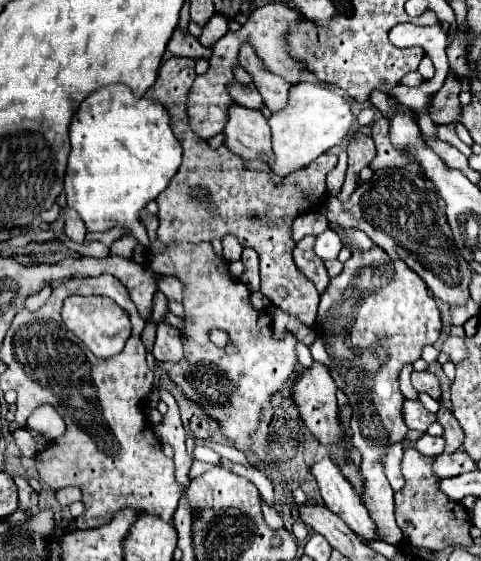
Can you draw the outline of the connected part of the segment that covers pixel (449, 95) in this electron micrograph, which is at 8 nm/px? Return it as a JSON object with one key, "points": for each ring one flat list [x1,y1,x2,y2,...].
{"points":[[448,71,446,83,442,85,440,91,432,95,432,105,428,105,432,113,432,121,444,123,444,125,456,123,456,115,460,111,458,93,460,93,460,79,452,71]]}

